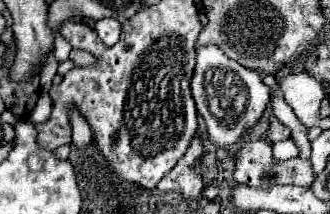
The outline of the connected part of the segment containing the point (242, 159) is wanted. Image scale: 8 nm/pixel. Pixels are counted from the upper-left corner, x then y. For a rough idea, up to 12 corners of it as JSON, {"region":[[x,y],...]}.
{"region":[[244,144],[234,180],[252,188],[314,182],[312,164],[278,162],[272,144]]}

